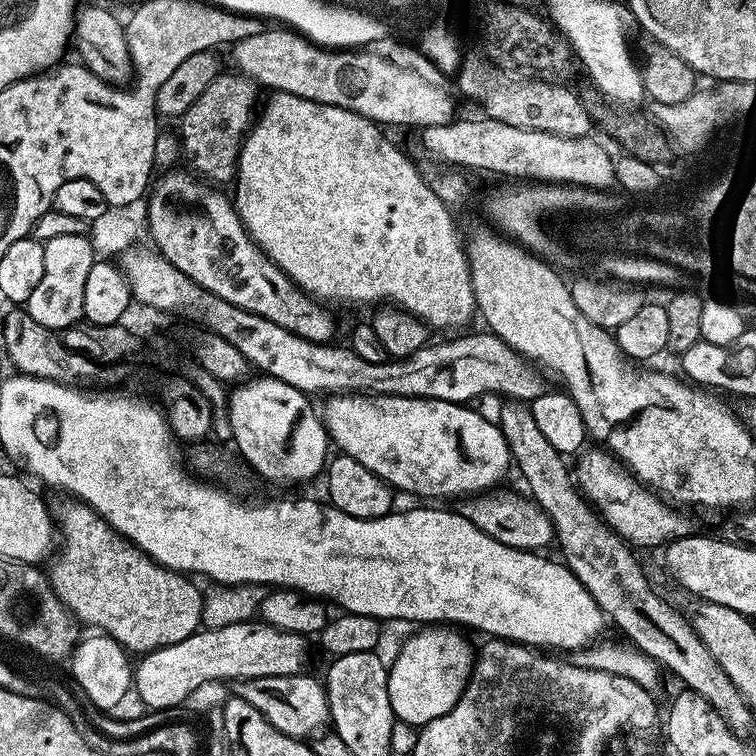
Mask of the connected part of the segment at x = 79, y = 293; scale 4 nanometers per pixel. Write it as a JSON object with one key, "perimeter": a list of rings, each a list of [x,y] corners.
{"perimeter":[[[62,234],[59,238],[43,241],[46,254],[42,278],[34,294],[30,294],[26,311],[34,322],[53,330],[71,328],[84,320],[82,302],[86,299],[86,277],[90,275],[90,266],[96,263],[98,255],[92,248],[87,235]]]}

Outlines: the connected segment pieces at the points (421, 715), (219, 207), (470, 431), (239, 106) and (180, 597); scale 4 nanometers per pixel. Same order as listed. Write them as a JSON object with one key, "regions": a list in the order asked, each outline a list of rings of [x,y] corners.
{"regions":[[[[428,626],[405,642],[396,662],[389,668],[387,693],[393,716],[399,723],[421,728],[457,705],[468,685],[474,648],[461,631],[448,626]]],[[[165,171],[155,181],[147,201],[147,235],[152,238],[155,251],[210,294],[250,314],[258,314],[310,342],[329,343],[336,332],[336,324],[328,313],[331,311],[321,301],[307,296],[250,239],[236,213],[235,203],[220,193],[223,191],[201,182],[187,171],[178,171]]],[[[332,394],[329,395],[325,400],[328,401],[325,402],[324,408],[322,407],[322,419],[324,422],[324,427],[328,430],[328,435],[330,437],[331,443],[335,445],[335,447],[337,444],[337,446],[340,447],[337,449],[339,449],[339,451],[343,453],[343,455],[349,456],[350,458],[354,458],[358,462],[362,462],[362,466],[366,466],[366,470],[370,470],[378,478],[382,478],[383,480],[385,480],[385,482],[387,482],[388,485],[390,485],[393,489],[399,490],[399,488],[401,488],[402,491],[409,492],[409,494],[412,496],[429,496],[429,498],[432,499],[429,501],[432,502],[444,502],[444,499],[446,499],[447,496],[460,496],[459,498],[467,498],[470,496],[479,496],[481,494],[487,493],[489,490],[495,489],[497,487],[496,483],[498,483],[499,480],[507,474],[508,468],[510,472],[512,456],[510,455],[510,453],[508,453],[508,443],[506,442],[506,438],[502,434],[502,430],[500,429],[499,423],[492,421],[491,424],[491,422],[488,421],[482,413],[475,412],[475,410],[472,409],[475,407],[465,406],[462,404],[455,404],[454,402],[446,402],[445,400],[423,400],[422,398],[414,398],[413,396],[369,396],[367,394]]],[[[239,74],[231,75],[216,76],[214,82],[210,82],[210,86],[202,90],[198,102],[194,102],[194,106],[190,106],[190,110],[186,110],[178,120],[180,147],[186,160],[188,156],[187,167],[197,177],[216,186],[233,183],[236,161],[240,159],[240,145],[244,143],[244,137],[247,136],[248,129],[252,127],[258,112],[256,81]]],[[[75,498],[60,499],[64,500],[58,501],[56,508],[54,504],[54,524],[62,544],[64,540],[64,549],[61,552],[59,549],[51,561],[50,579],[52,588],[64,607],[81,625],[89,624],[92,627],[89,629],[111,636],[132,654],[174,646],[197,632],[203,618],[205,593],[195,584],[195,579],[173,572],[171,568],[163,568],[155,560],[151,560],[139,546],[131,544],[121,532],[115,532],[87,504],[81,504]]]]}

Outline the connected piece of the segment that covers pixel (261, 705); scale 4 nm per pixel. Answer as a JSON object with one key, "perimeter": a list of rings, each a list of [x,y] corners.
{"perimeter":[[[271,676],[242,680],[235,685],[235,695],[242,697],[254,710],[262,713],[282,734],[297,738],[312,738],[330,724],[328,690],[312,676]]]}

